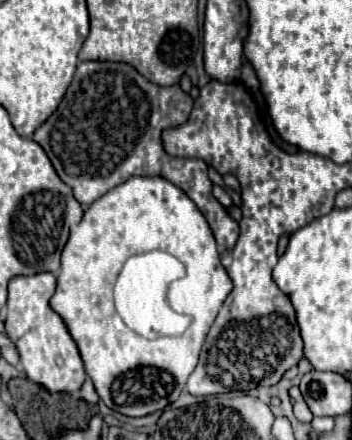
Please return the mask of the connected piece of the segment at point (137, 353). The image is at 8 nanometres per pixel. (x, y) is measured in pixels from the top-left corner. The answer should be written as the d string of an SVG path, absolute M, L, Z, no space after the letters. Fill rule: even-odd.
M131 177L129 181L113 187L101 199L97 199L85 211L83 219L75 227L71 227L69 241L61 255L61 273L57 277L57 291L51 297L49 305L63 319L67 331L71 333L73 341L77 343L79 355L85 365L85 373L91 377L101 401L109 409L113 409L125 417L145 417L145 415L165 409L167 405L171 405L173 401L179 399L179 395L185 389L187 377L191 375L191 371L195 369L195 365L199 361L199 353L201 353L203 341L207 337L207 331L213 325L213 321L219 313L219 307L223 305L223 301L227 299L231 289L233 289L233 283L219 261L215 237L213 237L205 217L201 215L201 211L195 207L195 203L167 179ZM153 249L167 251L185 265L187 277L179 279L177 283L173 283L169 287L169 303L177 313L185 313L185 315L193 317L193 323L189 325L189 329L183 335L161 337L155 341L145 339L145 337L137 335L135 331L131 331L123 323L123 319L119 317L119 313L115 311L115 305L113 305L113 285L115 285L115 279L117 279L123 263L131 255L147 253ZM137 367L147 367L147 379L119 379Z

